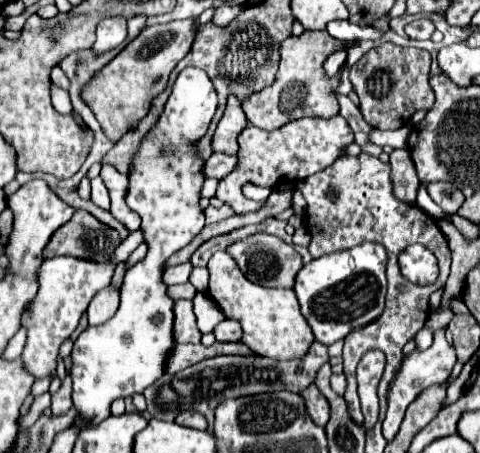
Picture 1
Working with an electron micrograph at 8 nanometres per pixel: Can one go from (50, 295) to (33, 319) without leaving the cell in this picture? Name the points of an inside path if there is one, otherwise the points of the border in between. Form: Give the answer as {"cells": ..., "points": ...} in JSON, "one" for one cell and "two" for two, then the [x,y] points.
{"cells":"one","points":[[47,310]]}

